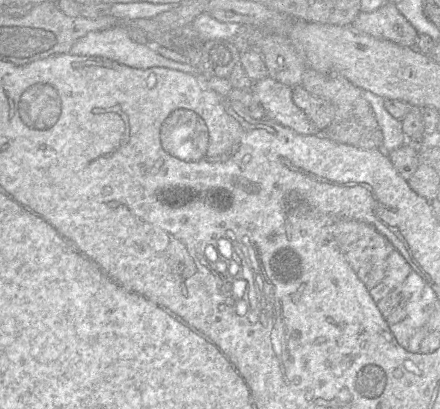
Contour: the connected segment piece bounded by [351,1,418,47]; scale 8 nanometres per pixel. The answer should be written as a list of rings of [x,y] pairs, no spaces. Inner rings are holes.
[[[389,1],[373,12],[360,12],[351,26],[359,33],[405,47],[413,47],[418,36],[415,28],[396,8],[395,1]]]

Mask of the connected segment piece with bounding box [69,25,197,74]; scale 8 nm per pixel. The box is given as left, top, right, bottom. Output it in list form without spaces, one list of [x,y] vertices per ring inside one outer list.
[[[126,26],[94,31],[81,37],[70,54],[104,57],[137,69],[163,67],[183,73],[196,74],[196,67],[161,56],[154,48],[134,42]]]

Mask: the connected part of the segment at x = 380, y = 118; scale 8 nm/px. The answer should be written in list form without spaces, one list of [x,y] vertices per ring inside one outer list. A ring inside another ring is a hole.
[[[362,90],[362,96],[369,103],[382,131],[383,142],[380,149],[386,153],[399,148],[407,142],[402,130],[401,120],[392,117],[384,106],[384,98],[368,90]]]

